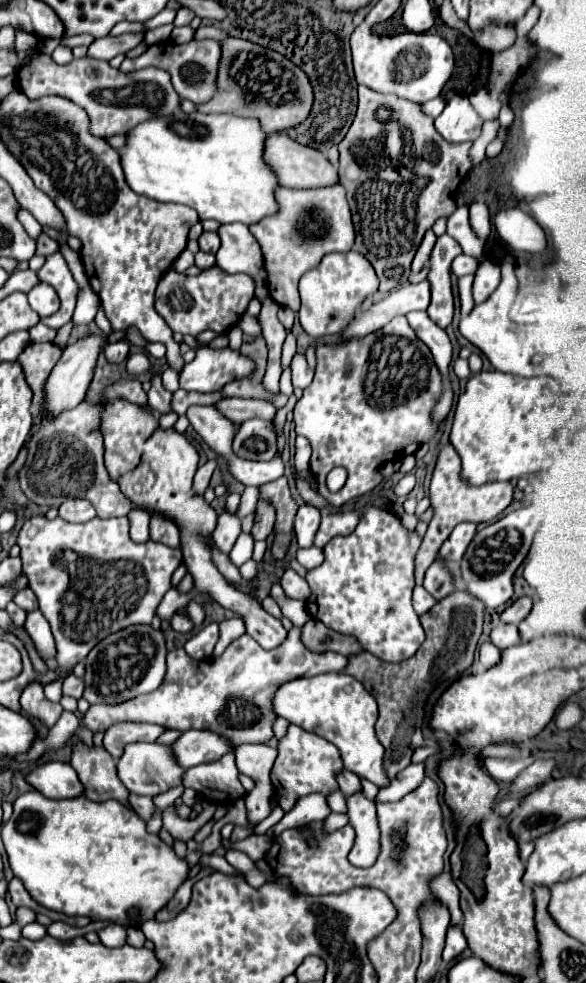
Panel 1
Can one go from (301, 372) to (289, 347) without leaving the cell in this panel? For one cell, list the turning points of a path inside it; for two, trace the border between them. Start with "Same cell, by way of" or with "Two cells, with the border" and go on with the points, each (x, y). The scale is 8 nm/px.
Two cells, with the border (289, 367), (290, 363), (292, 363), (294, 355), (296, 355), (297, 353)

